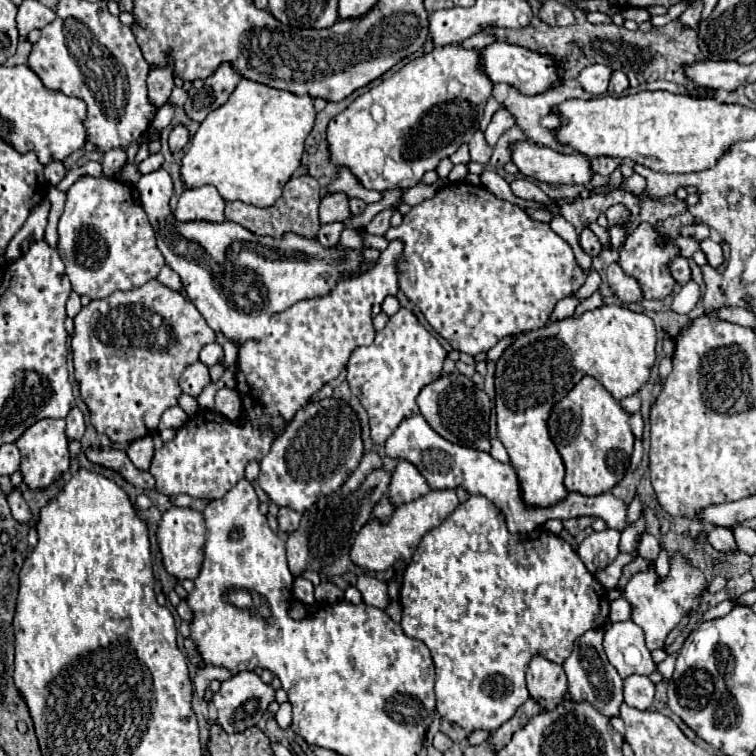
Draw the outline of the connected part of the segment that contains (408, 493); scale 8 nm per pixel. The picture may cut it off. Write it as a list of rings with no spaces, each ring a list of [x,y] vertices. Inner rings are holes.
[[[401,460],[393,470],[393,482],[389,484],[387,496],[395,506],[401,506],[425,496],[429,490],[431,488],[423,478],[423,474],[411,462]]]

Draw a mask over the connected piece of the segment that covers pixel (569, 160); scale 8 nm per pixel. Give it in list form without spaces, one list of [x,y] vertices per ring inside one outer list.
[[[529,140],[511,142],[511,160],[523,176],[547,184],[587,184],[593,174],[585,156],[561,154]]]

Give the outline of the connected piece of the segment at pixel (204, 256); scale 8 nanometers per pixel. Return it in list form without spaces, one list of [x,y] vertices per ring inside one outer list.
[[[159,168],[141,176],[141,204],[155,228],[157,246],[185,286],[187,296],[197,306],[205,322],[241,348],[247,340],[263,340],[265,316],[287,310],[305,298],[327,296],[345,274],[359,274],[367,262],[361,250],[331,246],[325,248],[317,238],[285,232],[283,238],[257,236],[235,222],[177,222],[169,210],[173,192],[171,176]]]

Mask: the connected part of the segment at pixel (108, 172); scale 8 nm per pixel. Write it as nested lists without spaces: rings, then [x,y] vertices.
[[[113,148],[105,154],[103,158],[103,170],[105,170],[105,176],[113,176],[123,164],[127,162],[127,150],[125,148]]]

